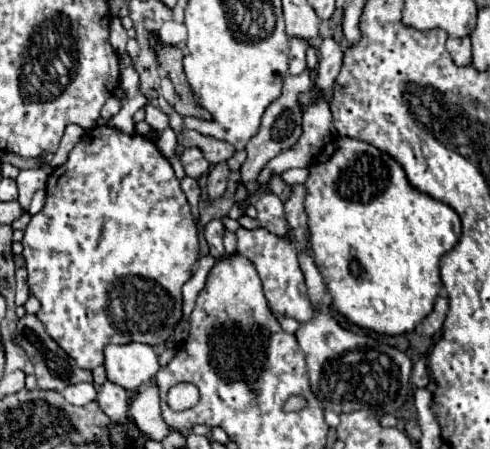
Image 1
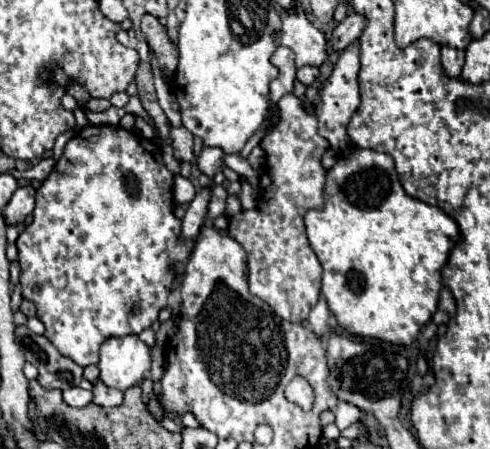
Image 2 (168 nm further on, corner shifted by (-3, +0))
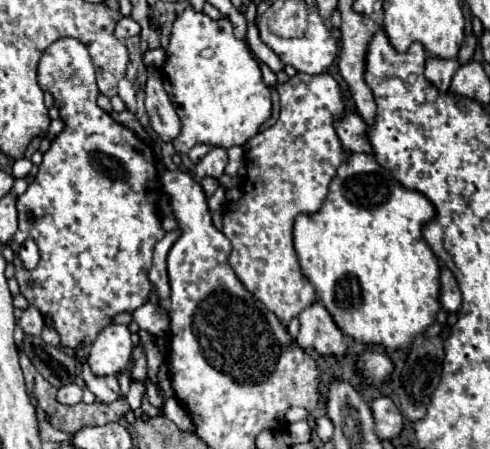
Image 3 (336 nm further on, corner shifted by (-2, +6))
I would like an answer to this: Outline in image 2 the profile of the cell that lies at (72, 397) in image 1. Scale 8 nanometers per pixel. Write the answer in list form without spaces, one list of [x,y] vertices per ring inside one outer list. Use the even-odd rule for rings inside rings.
[[[71,387],[71,389],[63,391],[63,399],[71,407],[85,407],[93,401],[93,391],[87,391],[87,389],[81,389],[81,387]]]

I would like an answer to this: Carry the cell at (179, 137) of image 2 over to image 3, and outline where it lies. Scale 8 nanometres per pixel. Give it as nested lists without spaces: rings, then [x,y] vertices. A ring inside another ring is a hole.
[[[146,67],[146,71],[148,71],[148,79],[146,79],[144,105],[150,117],[150,125],[160,135],[162,141],[172,141],[180,133],[180,119],[172,109],[168,95],[164,93],[160,73],[154,67]]]

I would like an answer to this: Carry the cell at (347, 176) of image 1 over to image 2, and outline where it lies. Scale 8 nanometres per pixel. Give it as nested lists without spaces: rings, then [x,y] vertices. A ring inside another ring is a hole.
[[[353,147],[347,155],[339,157],[327,171],[323,197],[325,207],[307,211],[305,227],[311,249],[323,265],[321,293],[337,323],[353,335],[375,337],[395,345],[413,343],[437,311],[443,287],[441,269],[449,259],[453,241],[459,237],[455,219],[439,207],[407,195],[393,167],[393,159],[375,149]]]

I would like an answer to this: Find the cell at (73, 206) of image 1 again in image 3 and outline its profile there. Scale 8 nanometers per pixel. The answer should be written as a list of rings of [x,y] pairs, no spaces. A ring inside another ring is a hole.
[[[58,39],[54,41],[40,57],[38,61],[38,69],[36,69],[36,79],[38,79],[38,85],[42,91],[50,91],[52,97],[54,97],[54,105],[56,109],[60,111],[60,119],[64,121],[64,127],[62,131],[52,139],[52,145],[50,149],[44,153],[42,157],[42,163],[38,165],[38,173],[36,177],[30,181],[28,189],[24,195],[20,195],[16,199],[16,209],[18,209],[18,231],[12,239],[12,251],[14,251],[14,267],[16,267],[16,281],[20,285],[20,291],[22,295],[28,299],[30,305],[34,305],[38,311],[42,313],[48,313],[54,321],[54,329],[60,333],[60,345],[64,347],[70,347],[70,349],[76,349],[80,347],[80,343],[92,343],[96,339],[96,335],[102,331],[102,327],[110,325],[114,315],[122,313],[122,311],[128,311],[132,313],[136,307],[144,305],[146,299],[148,299],[148,293],[152,291],[152,285],[148,281],[148,265],[152,263],[152,249],[156,245],[156,241],[160,241],[166,233],[162,229],[162,221],[160,221],[160,215],[158,215],[158,201],[160,201],[160,195],[162,195],[162,189],[160,189],[160,181],[158,181],[158,173],[156,173],[156,167],[154,167],[154,159],[150,157],[150,149],[130,131],[126,129],[124,125],[116,123],[106,111],[102,111],[98,105],[96,105],[96,97],[98,97],[98,87],[96,87],[96,79],[94,79],[94,65],[92,65],[92,59],[88,55],[88,49],[76,41],[76,39]],[[112,173],[126,173],[124,178],[112,179]],[[152,173],[156,173],[156,189],[152,189]],[[90,191],[102,191],[100,193],[100,201],[92,201],[94,195],[90,195]],[[26,239],[34,239],[34,243],[38,245],[40,249],[40,263],[36,269],[32,271],[26,271],[20,263],[20,257],[18,257],[18,249],[20,245],[26,241]]]

